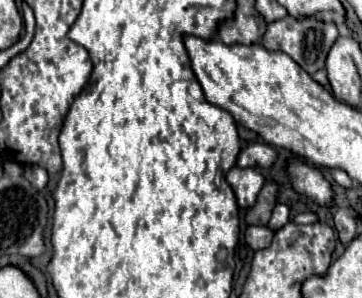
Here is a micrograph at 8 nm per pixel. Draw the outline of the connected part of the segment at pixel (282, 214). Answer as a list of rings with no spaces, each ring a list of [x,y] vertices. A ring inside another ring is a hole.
[[[276,205],[276,207],[274,207],[274,213],[272,213],[270,221],[268,221],[268,229],[270,229],[270,231],[282,229],[282,225],[288,223],[288,213],[290,213],[290,211],[288,211],[286,205]]]

